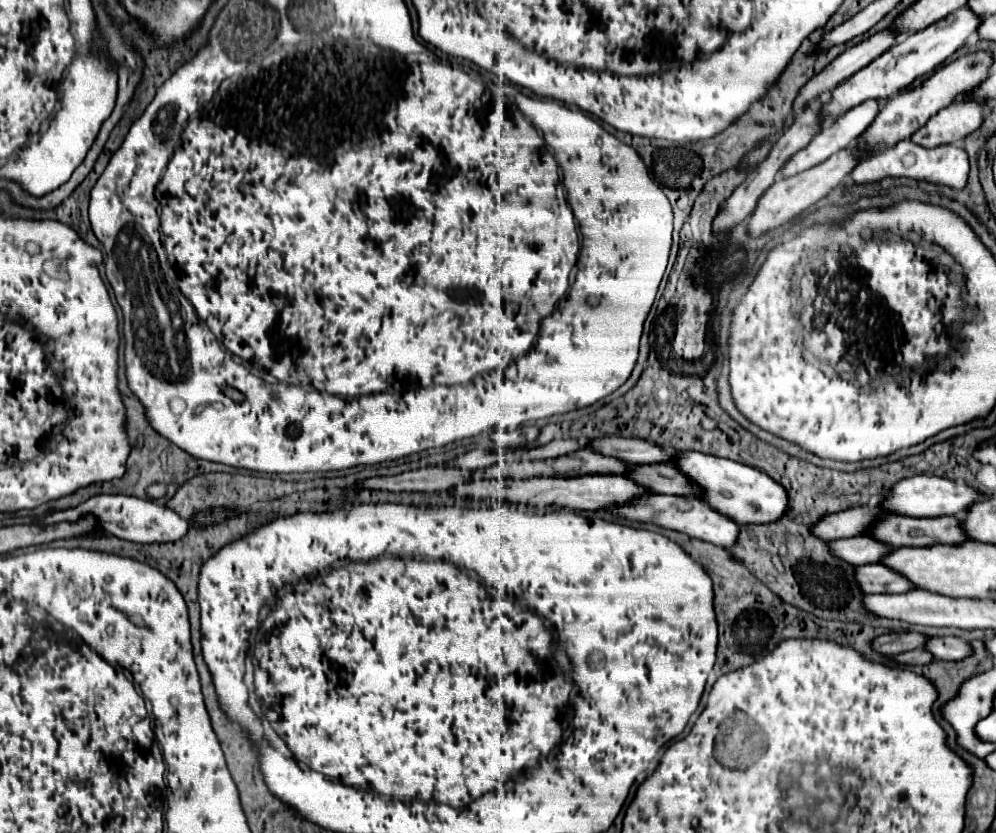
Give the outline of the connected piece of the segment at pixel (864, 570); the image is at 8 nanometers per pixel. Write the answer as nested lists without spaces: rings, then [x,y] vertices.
[[[868,564],[856,568],[856,580],[866,594],[902,594],[916,590],[916,586],[896,570],[882,564]]]

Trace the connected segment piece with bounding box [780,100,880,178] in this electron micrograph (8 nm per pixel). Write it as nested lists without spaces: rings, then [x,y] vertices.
[[[866,100],[866,102],[862,102],[862,104],[854,106],[854,108],[850,108],[846,114],[840,114],[834,124],[830,124],[828,128],[824,128],[820,134],[816,134],[816,138],[812,138],[812,142],[810,142],[804,150],[800,150],[798,154],[794,154],[794,156],[784,164],[784,168],[780,170],[780,174],[782,174],[784,178],[786,178],[786,176],[796,176],[796,174],[800,174],[802,170],[814,168],[816,164],[822,164],[824,160],[828,160],[832,154],[836,154],[836,152],[840,152],[840,150],[844,150],[844,148],[856,144],[858,138],[860,138],[860,136],[868,130],[868,126],[874,122],[874,118],[878,116],[878,112],[880,112],[880,100]]]

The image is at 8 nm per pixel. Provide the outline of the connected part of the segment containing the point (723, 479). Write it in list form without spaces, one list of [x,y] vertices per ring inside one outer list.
[[[678,452],[674,458],[674,466],[680,468],[682,474],[686,474],[692,482],[696,482],[706,490],[702,500],[706,500],[718,512],[730,516],[740,526],[768,524],[780,520],[790,510],[790,498],[784,486],[780,486],[768,474],[762,474],[760,470],[752,470],[752,466],[700,452]]]

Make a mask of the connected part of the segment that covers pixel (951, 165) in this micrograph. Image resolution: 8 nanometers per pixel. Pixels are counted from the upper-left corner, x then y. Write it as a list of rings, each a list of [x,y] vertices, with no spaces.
[[[908,138],[908,140],[900,140],[896,146],[886,148],[884,152],[864,160],[850,174],[850,178],[856,184],[864,184],[864,182],[882,180],[886,176],[896,176],[896,178],[928,180],[928,182],[942,184],[942,186],[952,186],[952,188],[964,188],[966,182],[968,182],[968,174],[970,174],[970,164],[968,164],[968,154],[966,154],[964,148],[958,148],[954,144],[936,146],[936,148],[924,148],[924,146],[918,146],[916,142],[912,142]]]

